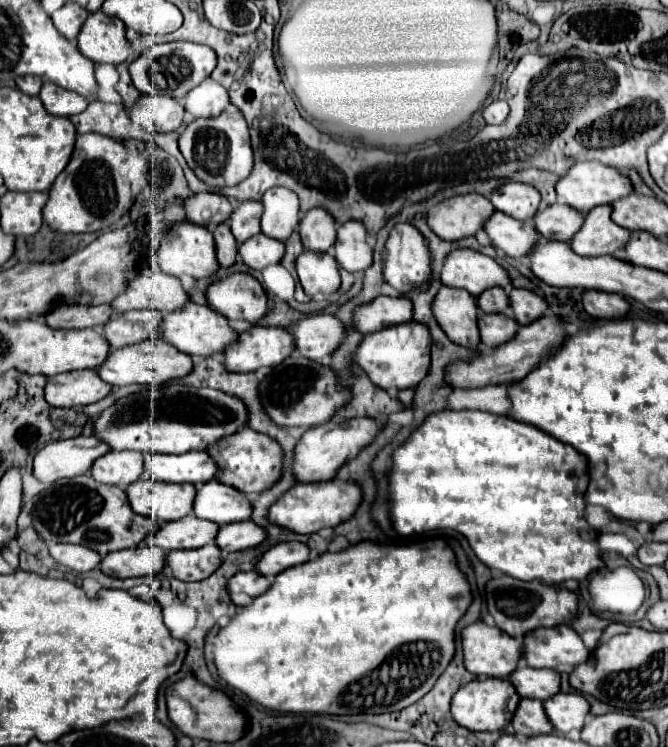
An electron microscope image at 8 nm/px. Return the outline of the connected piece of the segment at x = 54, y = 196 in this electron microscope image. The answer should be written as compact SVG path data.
M79 135L69 165L49 191L49 201L43 209L45 223L57 233L97 233L115 225L129 213L135 201L129 181L123 175L127 157L127 149L115 139L105 135Z

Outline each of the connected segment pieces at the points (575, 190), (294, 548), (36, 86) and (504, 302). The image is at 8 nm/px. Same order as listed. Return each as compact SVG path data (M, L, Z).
M585 161L585 163L577 163L569 169L567 175L563 175L557 183L557 201L559 203L567 203L569 207L587 213L589 209L597 207L597 205L609 205L617 199L623 199L627 195L633 193L633 183L627 175L623 175L619 169L609 167L609 165L601 165L597 161Z
M285 541L271 547L257 563L257 571L265 577L275 577L277 573L301 565L309 559L309 547L303 541Z
M25 75L25 77L15 79L15 81L17 81L17 87L19 87L23 93L27 93L27 95L39 95L39 91L41 91L41 87L43 87L43 79L37 79L35 75L33 75L33 77Z
M493 287L477 297L479 309L483 313L509 313L509 297L503 289Z

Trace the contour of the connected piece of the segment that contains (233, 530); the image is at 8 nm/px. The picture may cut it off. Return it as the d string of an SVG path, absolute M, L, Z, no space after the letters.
M239 521L239 523L227 523L219 529L215 543L221 547L223 553L243 551L261 545L267 539L267 531L259 527L253 521Z

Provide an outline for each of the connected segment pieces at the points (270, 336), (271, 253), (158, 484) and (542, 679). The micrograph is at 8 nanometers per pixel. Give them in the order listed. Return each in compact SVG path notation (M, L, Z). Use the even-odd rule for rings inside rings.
M255 325L225 349L223 365L229 371L249 373L259 367L275 367L295 351L295 339L285 327Z
M255 235L253 239L245 241L239 245L239 255L241 259L251 267L251 269L265 269L269 265L281 263L285 255L285 243L277 239L269 239L267 235Z
M139 479L127 487L133 511L167 523L181 519L193 511L195 501L193 483L165 483L155 479Z
M519 667L511 675L511 683L515 685L515 689L521 697L547 701L551 695L559 693L561 675L555 669Z

